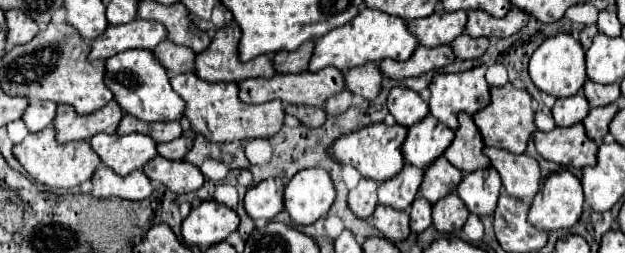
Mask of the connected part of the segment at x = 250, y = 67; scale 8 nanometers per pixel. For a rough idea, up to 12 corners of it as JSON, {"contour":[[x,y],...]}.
{"contour":[[233,22],[197,54],[207,82],[271,78],[271,56],[239,60],[241,28]]}

